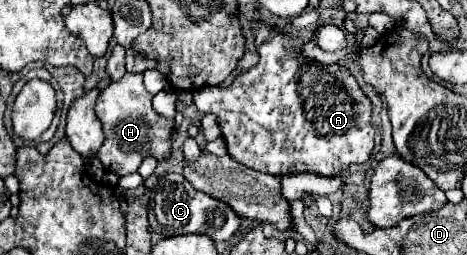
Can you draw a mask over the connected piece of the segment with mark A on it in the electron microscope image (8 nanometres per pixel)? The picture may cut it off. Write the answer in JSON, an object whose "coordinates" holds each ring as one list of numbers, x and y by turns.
{"coordinates":[[253,20,249,22,249,28,253,32,271,32,269,40,257,46,257,52,261,56,259,64,233,80,231,86,203,86,193,92,197,110,217,116,229,156,239,164,273,176,295,172,339,176,349,168,349,164,367,162,373,152,375,136,375,128,371,124,371,102,361,92,357,80,349,74,349,70,339,64,327,66,303,56,295,56,301,54,299,48,303,46,303,40,285,36,277,30,277,26,265,20]]}

